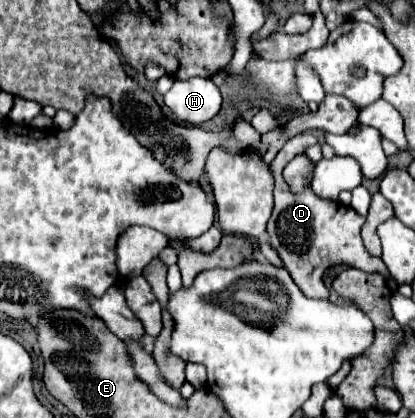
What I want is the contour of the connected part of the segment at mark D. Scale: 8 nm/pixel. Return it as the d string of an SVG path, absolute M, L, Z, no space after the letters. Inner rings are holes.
M311 132L293 136L271 162L271 172L275 178L275 208L267 222L267 234L271 238L271 248L279 254L279 258L283 260L295 284L303 288L303 294L309 298L323 298L323 300L329 298L329 292L323 284L323 274L327 268L343 264L343 262L357 262L357 268L363 272L383 274L391 290L397 290L397 282L391 278L391 274L387 274L383 260L371 256L363 246L363 240L361 240L361 226L365 222L363 216L359 216L353 208L343 206L341 202L319 198L311 190L311 186L303 188L303 192L291 192L287 182L283 180L281 172L285 164L289 164L291 158L295 156L305 154L305 150L315 144L319 142Z

